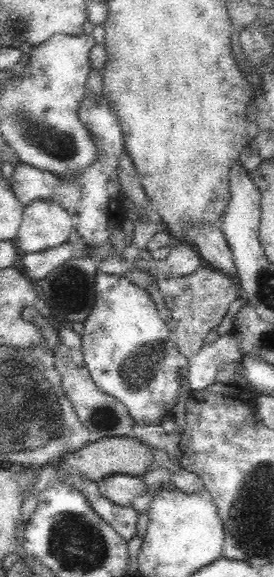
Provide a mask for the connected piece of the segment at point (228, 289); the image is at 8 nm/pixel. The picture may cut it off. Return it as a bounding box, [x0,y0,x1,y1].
[157,264,241,359]

